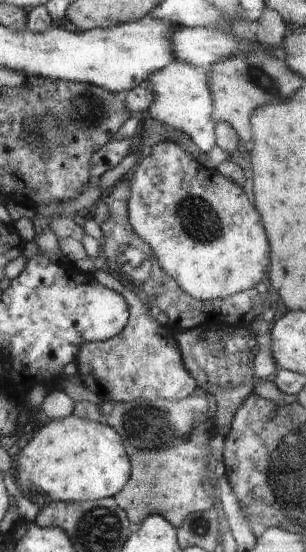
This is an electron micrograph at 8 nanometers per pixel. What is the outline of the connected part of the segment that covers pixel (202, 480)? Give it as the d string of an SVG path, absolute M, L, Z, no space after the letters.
M201 393L196 396L189 396L186 400L162 400L162 399L152 399L152 400L142 400L132 401L129 403L116 402L116 400L106 400L103 401L101 405L98 406L100 414L102 416L102 421L105 424L111 425L116 432L121 436L122 444L126 449L128 458L131 462L131 473L130 480L127 482L127 486L123 488L122 491L117 492L113 498L116 500L120 508L124 509L127 513L128 518L131 520L133 527L138 526L143 522L147 516L150 515L160 515L166 517L168 521L171 521L176 528L180 528L184 518L189 514L194 512L208 512L210 508L219 508L218 495L213 495L213 488L208 488L208 483L214 482L216 487L216 480L214 479L214 464L216 461L217 453L216 450L212 448L211 440L216 438L217 430L216 423L214 420L214 399L209 394Z

